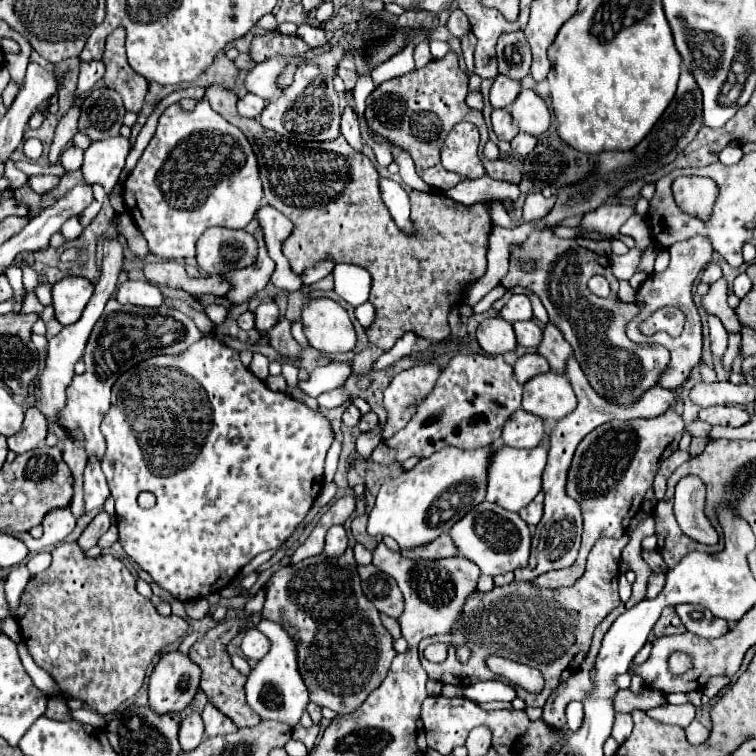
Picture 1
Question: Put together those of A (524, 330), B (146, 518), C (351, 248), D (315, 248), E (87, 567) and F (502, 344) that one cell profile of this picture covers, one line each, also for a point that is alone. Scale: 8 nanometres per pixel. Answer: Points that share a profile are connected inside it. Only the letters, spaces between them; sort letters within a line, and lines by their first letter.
A
B
C D
E
F

